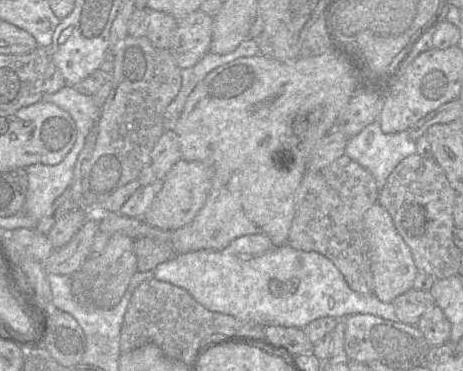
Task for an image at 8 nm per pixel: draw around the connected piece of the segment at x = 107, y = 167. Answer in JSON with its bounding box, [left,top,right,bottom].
[35,35,182,235]

